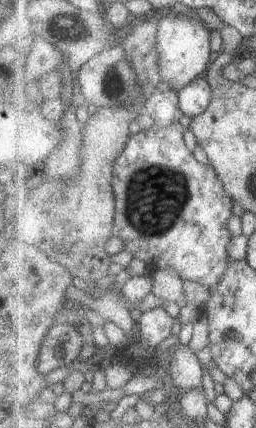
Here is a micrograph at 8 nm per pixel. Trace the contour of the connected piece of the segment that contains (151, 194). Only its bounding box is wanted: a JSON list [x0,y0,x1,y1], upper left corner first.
[115,122,237,290]

